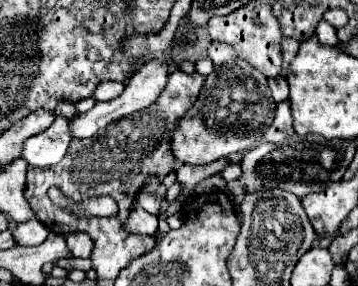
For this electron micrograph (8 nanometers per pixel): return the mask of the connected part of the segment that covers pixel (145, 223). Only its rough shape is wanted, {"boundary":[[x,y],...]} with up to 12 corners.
{"boundary":[[134,203],[128,227],[134,233],[154,235],[158,217]]}

